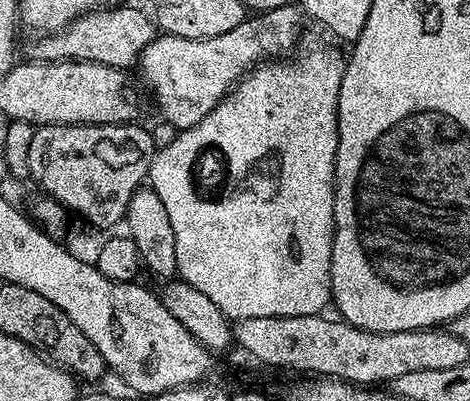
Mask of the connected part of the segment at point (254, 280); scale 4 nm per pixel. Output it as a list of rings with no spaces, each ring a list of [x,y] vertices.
[[[310,47],[307,51],[300,51],[293,57],[282,57],[277,61],[263,61],[254,70],[246,72],[246,75],[238,80],[232,90],[220,100],[216,105],[216,109],[212,109],[212,113],[208,113],[208,117],[204,117],[204,121],[192,125],[186,131],[178,131],[171,143],[166,143],[163,147],[161,144],[155,150],[154,159],[150,163],[149,186],[156,193],[156,197],[160,197],[164,210],[168,213],[168,221],[172,221],[172,233],[176,233],[176,265],[178,266],[178,275],[182,282],[192,285],[196,289],[200,289],[200,293],[206,294],[212,301],[212,305],[220,308],[223,315],[230,321],[247,319],[248,317],[304,317],[305,315],[321,315],[327,310],[325,307],[329,308],[332,303],[330,266],[332,265],[332,241],[334,240],[334,154],[338,144],[338,94],[340,93],[340,81],[344,77],[346,59],[342,57],[334,59],[338,55],[338,51],[334,47]]]

